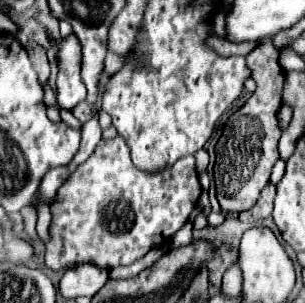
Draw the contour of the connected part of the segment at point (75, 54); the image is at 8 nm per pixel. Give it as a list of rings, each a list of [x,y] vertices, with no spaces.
[[[73,33],[59,41],[57,67],[57,103],[63,109],[73,109],[87,95],[85,83],[81,81],[81,45]]]

